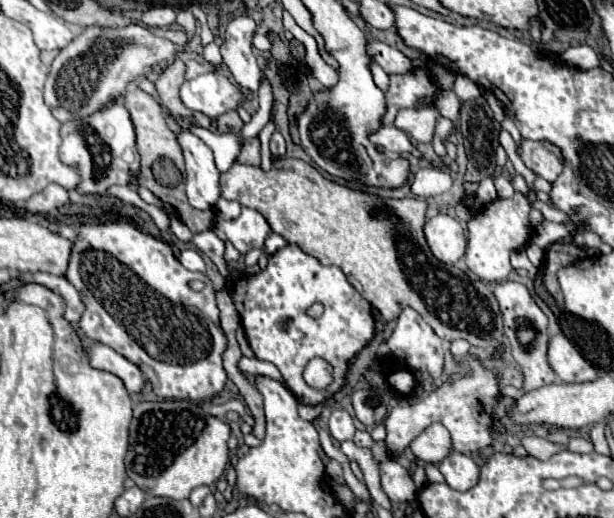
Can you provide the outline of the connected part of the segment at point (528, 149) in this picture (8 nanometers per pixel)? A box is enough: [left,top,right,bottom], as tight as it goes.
[520,139,564,181]

